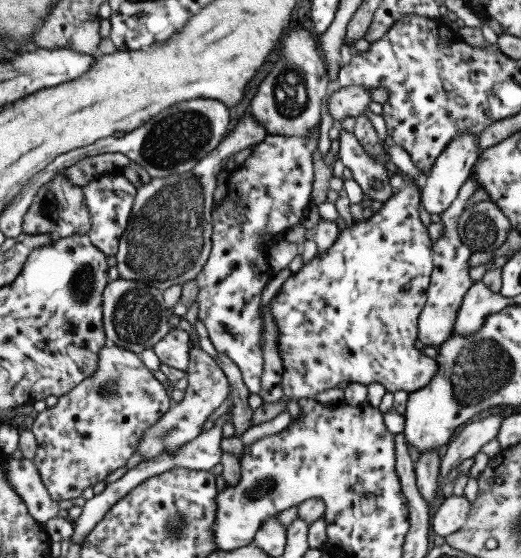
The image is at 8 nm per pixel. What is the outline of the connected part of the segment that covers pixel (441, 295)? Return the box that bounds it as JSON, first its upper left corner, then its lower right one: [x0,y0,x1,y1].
[417,176,481,348]

